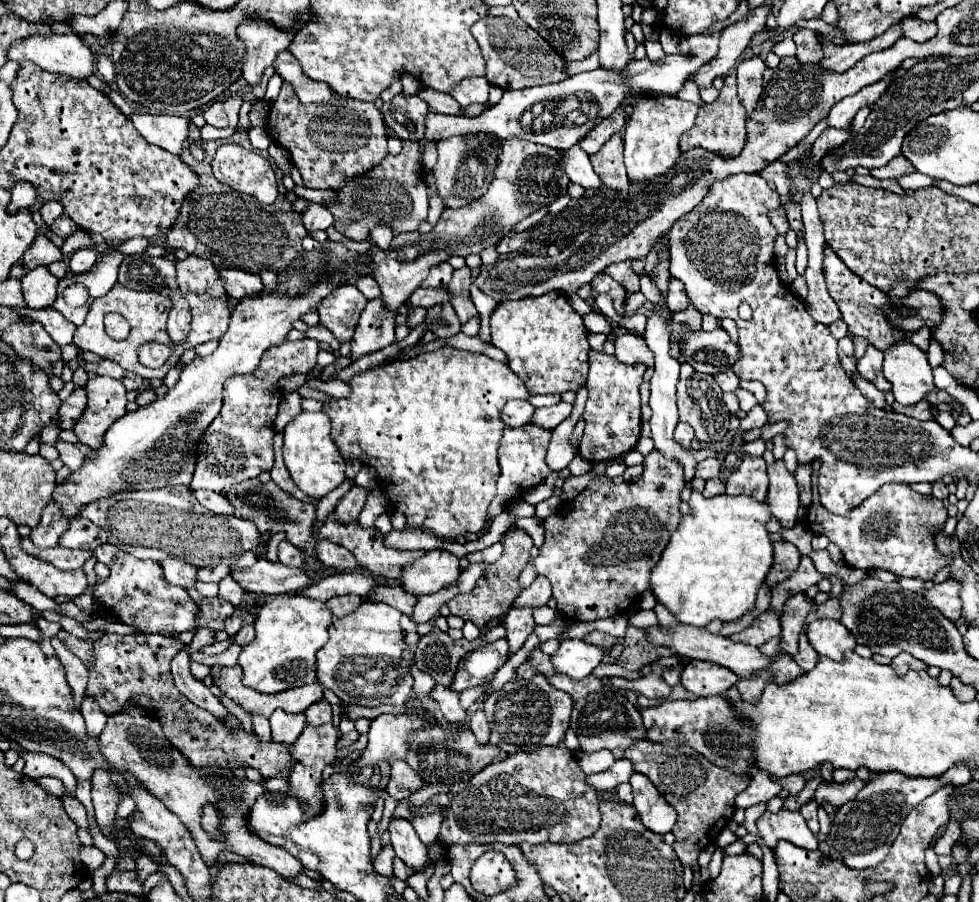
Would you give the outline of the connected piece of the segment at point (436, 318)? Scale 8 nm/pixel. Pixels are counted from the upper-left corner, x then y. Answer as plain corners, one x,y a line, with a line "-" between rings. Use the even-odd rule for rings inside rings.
449,303
429,307
425,325
427,325
427,331
431,331
435,337
441,337
441,339
455,335
461,329
457,313
453,311
453,307

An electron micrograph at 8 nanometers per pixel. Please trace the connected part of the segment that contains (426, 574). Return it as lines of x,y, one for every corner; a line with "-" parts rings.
429,551
401,569
401,587
411,595
437,593
459,575
459,559
447,551

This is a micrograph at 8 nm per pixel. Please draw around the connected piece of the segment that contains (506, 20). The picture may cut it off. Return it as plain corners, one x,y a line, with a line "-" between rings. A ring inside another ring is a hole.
513,5
507,7
489,7
487,15
471,27
471,35
481,47
481,53
487,63
487,79
491,85
501,89
525,89
533,85
545,85
553,81
563,81
567,75
563,67
567,65
555,51
551,51
549,43
537,35
523,19
517,15

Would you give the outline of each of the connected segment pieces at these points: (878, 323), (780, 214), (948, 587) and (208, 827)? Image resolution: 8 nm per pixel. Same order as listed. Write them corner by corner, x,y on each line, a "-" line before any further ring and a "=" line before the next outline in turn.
825,245
825,253
823,253
823,277
827,283
827,291
833,297
833,301
837,303
839,311
843,313
843,321
847,323
851,335
861,335
861,337
869,339
869,343
873,347
877,347
879,351
885,351
893,343
907,337
903,331
895,331
885,319
885,311
889,309
887,295
883,291
877,291
873,285
865,283
861,277
853,275
845,267
845,263
841,263
841,259
833,253
833,249
829,245
=
783,207
771,209
771,211
769,211
769,221
771,221
771,225
777,229
779,235
785,235
785,233
789,231
789,223
787,223
785,209
783,209
=
953,579
933,585
923,593
923,597
929,601
931,607
935,607
939,613
943,613
947,619
957,621
961,617
961,599
957,599
957,591
961,585
=
211,805
205,807
205,811
203,811
203,829
209,835
213,835
215,839
223,839
221,831
219,831
219,823
221,823
221,817
217,815
217,811

